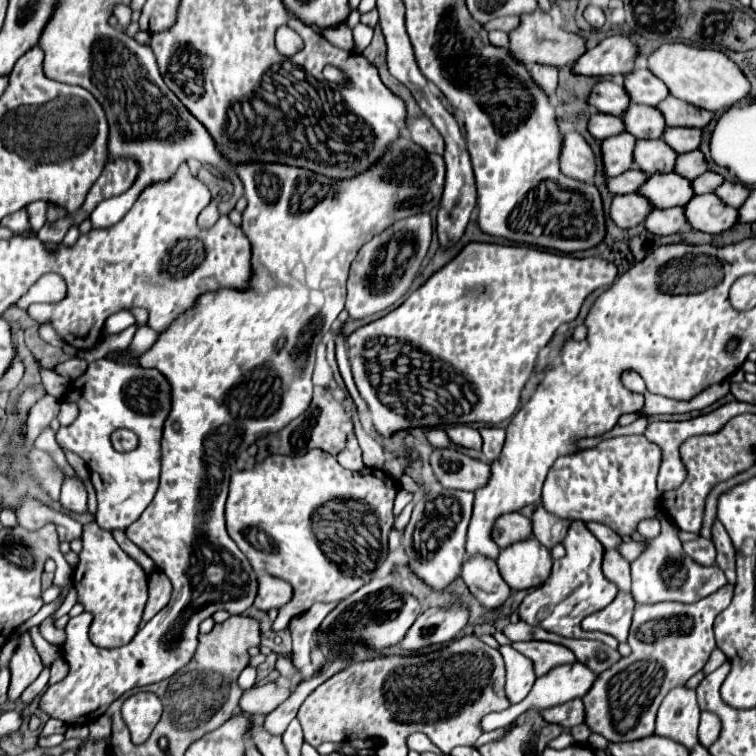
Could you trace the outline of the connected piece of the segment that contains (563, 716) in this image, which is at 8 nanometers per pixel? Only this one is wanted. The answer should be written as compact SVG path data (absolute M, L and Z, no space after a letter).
M570 700L566 704L548 708L544 712L540 712L544 716L546 722L554 722L560 724L562 728L574 728L578 724L584 724L586 714L584 714L584 704L582 700Z

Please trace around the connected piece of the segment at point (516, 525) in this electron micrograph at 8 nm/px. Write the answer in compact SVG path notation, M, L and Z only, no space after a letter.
M518 512L500 516L492 530L492 538L500 548L508 548L510 544L528 540L530 536L532 536L532 524L526 516L518 514Z

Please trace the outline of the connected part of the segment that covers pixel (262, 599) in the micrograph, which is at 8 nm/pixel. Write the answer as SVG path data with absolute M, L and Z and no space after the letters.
M260 572L258 574L258 584L260 584L260 588L258 588L258 596L256 596L254 606L262 612L268 612L272 608L280 610L284 604L288 604L292 600L290 584L286 584L280 578L274 578L266 572Z

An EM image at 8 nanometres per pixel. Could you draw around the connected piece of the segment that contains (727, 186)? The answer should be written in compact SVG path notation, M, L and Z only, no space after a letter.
M724 182L720 188L718 188L718 196L726 202L726 204L738 204L738 208L746 202L746 196L750 196L750 188L740 184L740 182Z

